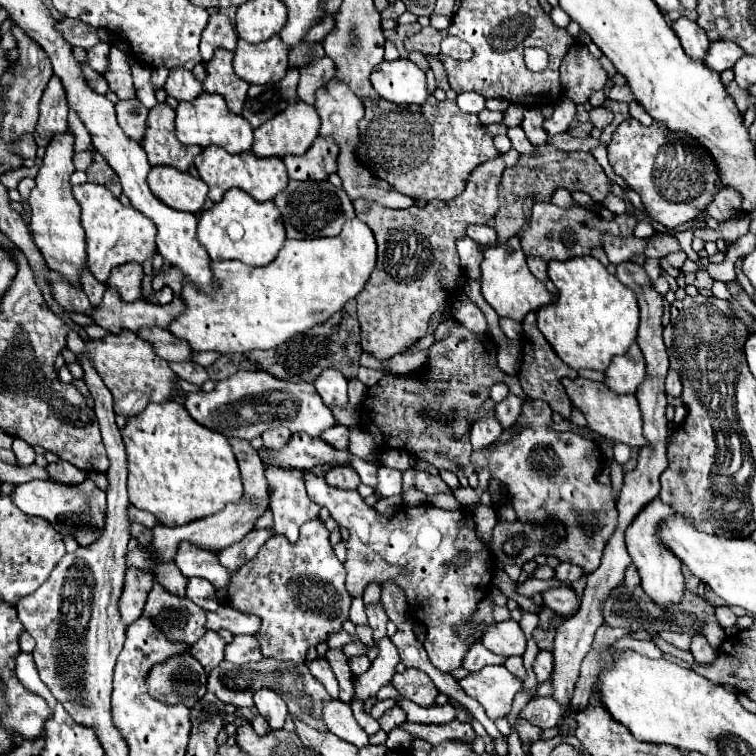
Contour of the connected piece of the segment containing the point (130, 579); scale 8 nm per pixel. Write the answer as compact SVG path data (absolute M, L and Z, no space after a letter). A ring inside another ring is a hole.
M137 569L127 571L125 587L119 599L119 615L127 627L141 617L141 611L143 611L147 593L153 587L153 581L155 577L149 571L137 571Z

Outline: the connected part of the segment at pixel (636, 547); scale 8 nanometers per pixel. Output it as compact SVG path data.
M659 497L653 499L653 503L649 503L639 515L637 519L629 525L629 529L625 531L625 543L627 543L627 551L633 559L633 565L637 567L639 575L641 575L641 587L643 591L659 605L659 607L669 607L669 605L677 605L685 591L685 577L681 573L681 561L677 557L671 555L671 551L667 551L659 541L657 541L657 527L661 523L661 519L665 519L667 515L671 515L673 509L669 505L665 505Z

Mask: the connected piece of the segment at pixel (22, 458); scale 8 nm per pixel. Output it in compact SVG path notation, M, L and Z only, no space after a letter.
M14 438L11 446L20 465L31 465L35 462L36 453L33 447L25 441Z

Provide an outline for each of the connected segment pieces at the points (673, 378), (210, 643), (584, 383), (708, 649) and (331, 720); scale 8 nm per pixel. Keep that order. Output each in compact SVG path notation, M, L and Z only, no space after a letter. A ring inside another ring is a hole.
M669 371L667 379L665 379L665 393L669 397L679 397L681 395L681 381L679 381L679 375L675 371Z
M207 631L195 645L191 645L189 653L205 667L209 673L213 667L217 667L223 661L223 651L225 651L225 641L221 639L219 633Z
M583 377L563 379L561 383L565 385L565 391L567 391L571 403L583 411L583 415L587 419L587 427L591 431L597 431L599 435L603 435L615 443L625 443L629 447L641 447L641 445L645 447L645 437L641 433L643 419L641 419L641 411L639 411L639 403L637 403L635 395L617 395L615 391L605 387L605 383L589 381Z
M695 635L695 637L693 637L691 653L693 653L697 665L709 665L709 663L713 663L713 659L717 657L717 651L715 651L701 635Z
M339 699L323 701L323 723L331 733L341 737L343 741L353 743L359 749L369 745L369 735L353 719L351 707L347 703L341 703Z

